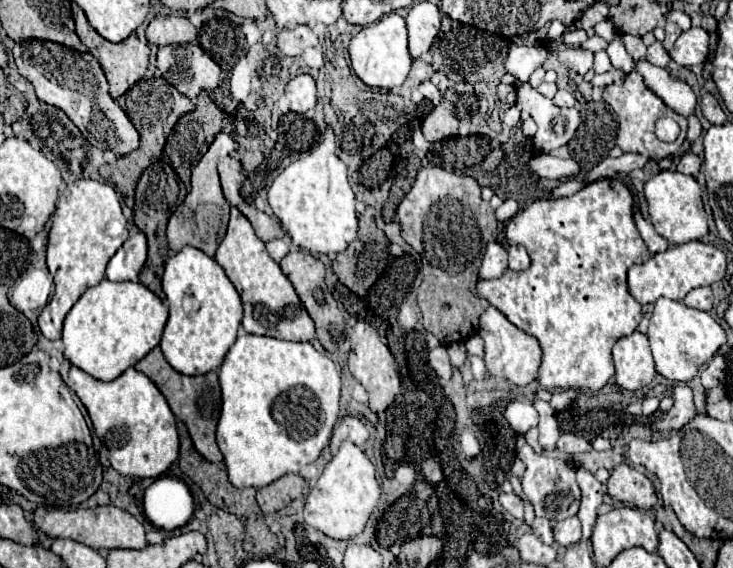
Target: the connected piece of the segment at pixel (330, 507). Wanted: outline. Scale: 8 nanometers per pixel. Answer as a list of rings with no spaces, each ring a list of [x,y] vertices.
[[[345,441],[337,455],[325,465],[317,485],[309,491],[305,521],[331,539],[353,539],[365,529],[365,523],[379,501],[379,493],[381,489],[375,479],[373,463],[355,443]]]

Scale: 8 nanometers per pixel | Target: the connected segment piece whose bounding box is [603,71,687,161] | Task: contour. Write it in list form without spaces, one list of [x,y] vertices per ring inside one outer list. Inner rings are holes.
[[[629,73],[627,79],[623,83],[611,83],[605,87],[605,93],[603,93],[603,99],[613,107],[613,111],[619,115],[619,133],[617,133],[617,145],[623,149],[623,151],[629,151],[629,153],[641,153],[653,161],[659,161],[659,159],[665,159],[667,155],[675,153],[683,139],[685,139],[685,133],[687,133],[687,119],[673,113],[673,109],[669,109],[655,93],[651,93],[651,89],[647,89],[647,85],[643,83],[643,77],[639,73]],[[659,117],[671,117],[679,123],[679,137],[673,141],[673,143],[665,143],[665,141],[659,141],[657,135],[655,135],[655,121]]]

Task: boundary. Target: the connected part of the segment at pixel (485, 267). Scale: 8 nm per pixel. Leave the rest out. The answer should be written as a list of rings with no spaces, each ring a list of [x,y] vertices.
[[[489,243],[481,269],[479,279],[497,279],[507,271],[507,249],[501,243]]]

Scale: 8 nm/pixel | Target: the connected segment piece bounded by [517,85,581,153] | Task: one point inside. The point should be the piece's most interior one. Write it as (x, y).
(557, 125)

